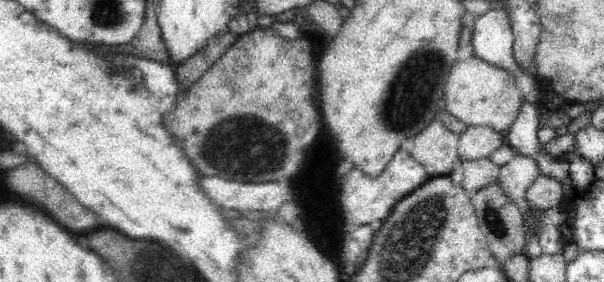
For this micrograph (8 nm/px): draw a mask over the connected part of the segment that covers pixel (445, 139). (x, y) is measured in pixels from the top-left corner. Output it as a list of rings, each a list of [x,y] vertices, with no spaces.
[[[435,119],[412,138],[410,154],[424,165],[430,178],[449,176],[458,160],[459,136]]]

